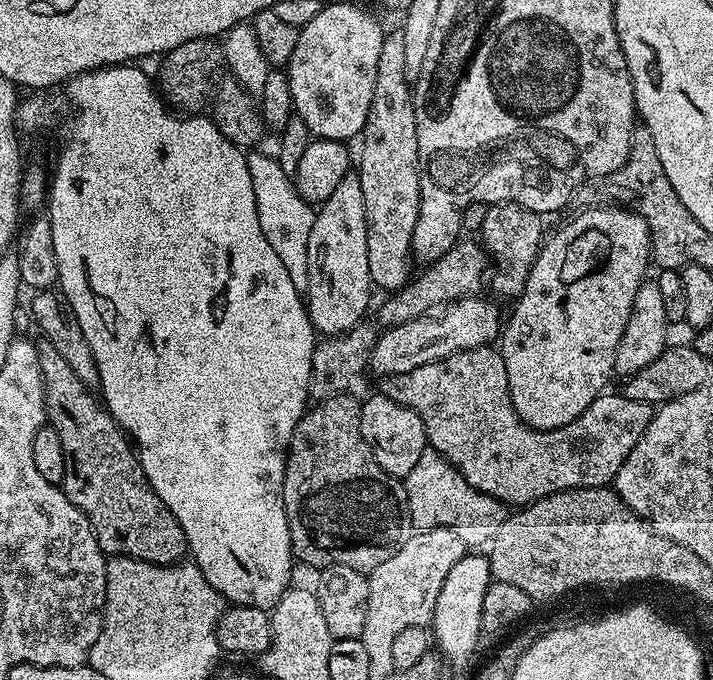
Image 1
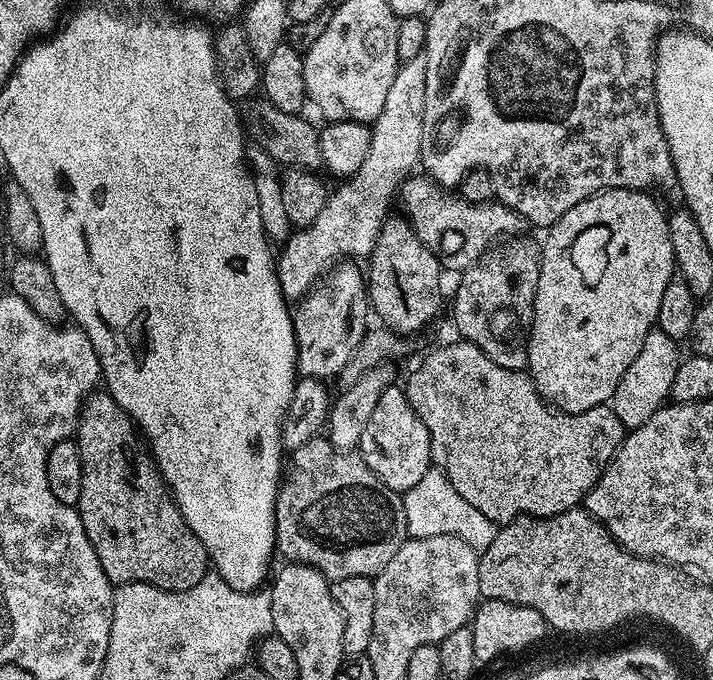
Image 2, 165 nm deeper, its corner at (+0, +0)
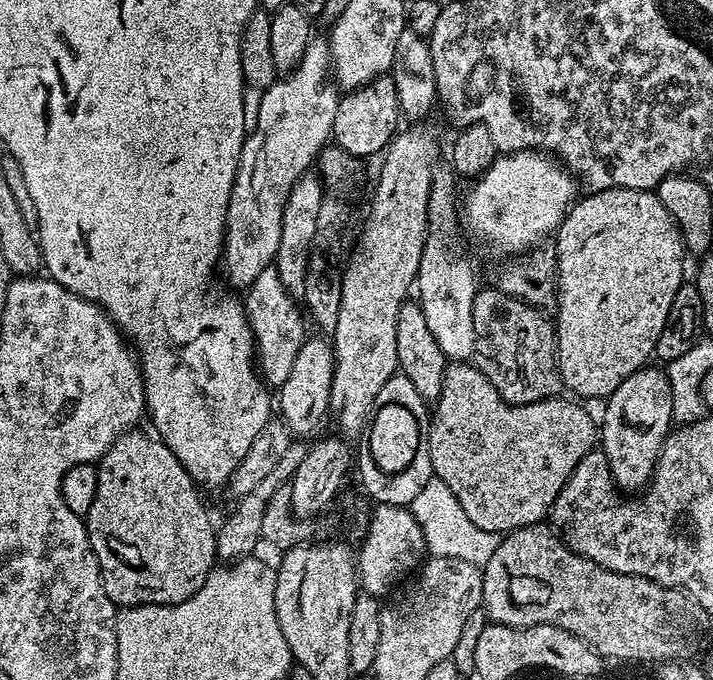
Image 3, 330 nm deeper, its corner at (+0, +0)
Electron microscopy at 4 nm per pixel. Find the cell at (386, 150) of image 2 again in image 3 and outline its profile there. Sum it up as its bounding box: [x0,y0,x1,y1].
[243,267,306,390]

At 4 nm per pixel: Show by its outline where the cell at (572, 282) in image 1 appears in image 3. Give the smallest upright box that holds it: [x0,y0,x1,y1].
[554,188,686,398]

